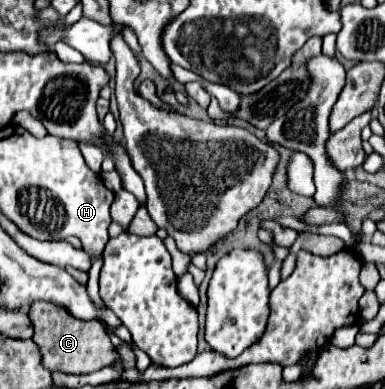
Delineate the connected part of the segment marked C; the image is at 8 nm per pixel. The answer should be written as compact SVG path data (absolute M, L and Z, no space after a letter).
M37 301L29 309L29 317L35 327L33 341L39 345L43 353L43 365L51 371L63 371L63 373L93 373L103 367L111 367L115 363L121 363L121 357L117 349L113 347L109 335L105 333L103 325L99 321L83 321L75 319L73 315L67 315L63 307L55 307L55 303Z

